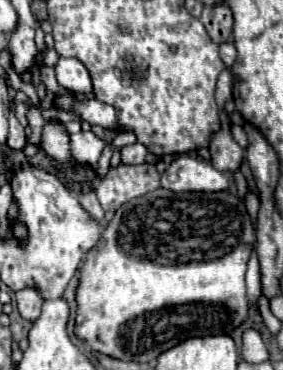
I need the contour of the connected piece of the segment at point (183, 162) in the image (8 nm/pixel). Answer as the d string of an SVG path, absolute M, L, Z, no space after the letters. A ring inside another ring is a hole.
M177 155L161 175L161 187L169 191L225 191L233 183L229 171L219 171L201 157Z

